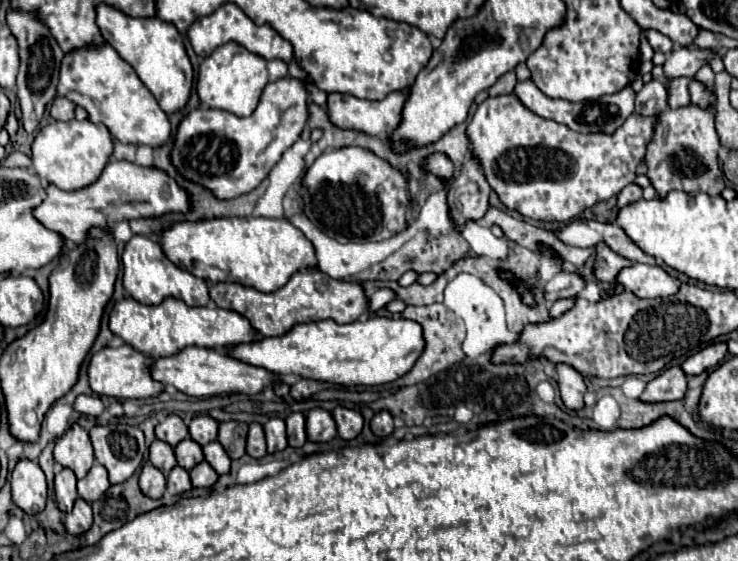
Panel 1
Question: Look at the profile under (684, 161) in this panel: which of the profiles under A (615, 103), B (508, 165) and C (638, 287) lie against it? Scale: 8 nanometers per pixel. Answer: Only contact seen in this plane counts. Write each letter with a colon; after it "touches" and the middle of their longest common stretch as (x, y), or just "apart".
A: apart
B: touches (650, 138)
C: apart

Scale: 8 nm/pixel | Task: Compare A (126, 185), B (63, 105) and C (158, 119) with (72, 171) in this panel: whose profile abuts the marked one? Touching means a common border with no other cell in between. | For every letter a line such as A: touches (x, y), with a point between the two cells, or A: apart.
A: touches (84, 186)
B: touches (63, 120)
C: touches (105, 126)

